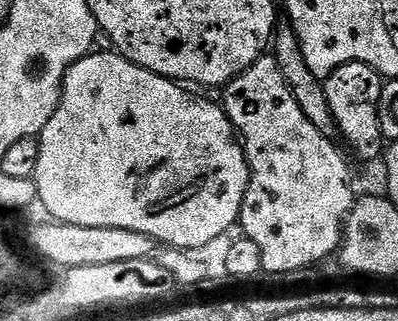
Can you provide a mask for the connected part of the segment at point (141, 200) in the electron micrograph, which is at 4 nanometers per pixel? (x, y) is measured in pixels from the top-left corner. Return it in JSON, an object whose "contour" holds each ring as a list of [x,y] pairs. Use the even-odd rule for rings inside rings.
{"contour":[[[90,53],[80,59],[68,70],[64,78],[64,88],[60,94],[60,104],[50,117],[38,136],[40,152],[38,153],[38,169],[36,170],[35,183],[39,202],[49,211],[51,218],[58,223],[82,225],[83,227],[109,227],[110,229],[126,229],[133,236],[149,235],[157,239],[157,244],[169,247],[182,247],[185,251],[199,252],[205,247],[213,246],[231,227],[237,226],[242,201],[246,197],[248,188],[248,159],[244,156],[244,148],[238,138],[238,132],[228,119],[228,114],[219,102],[207,103],[204,99],[191,99],[181,84],[163,79],[160,75],[150,73],[119,53],[112,55],[96,55]]]}

